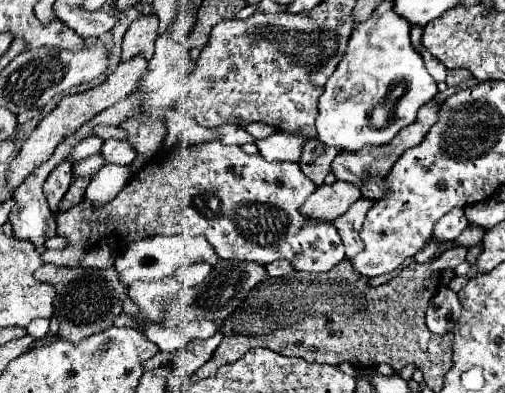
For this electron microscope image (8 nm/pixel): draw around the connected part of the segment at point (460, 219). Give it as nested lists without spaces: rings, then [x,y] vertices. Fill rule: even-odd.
[[[453,209],[449,211],[449,215],[441,217],[441,221],[437,221],[437,227],[433,229],[433,237],[439,241],[453,241],[461,235],[461,231],[469,225],[469,221],[465,219],[463,209]]]

